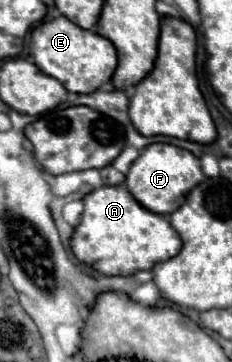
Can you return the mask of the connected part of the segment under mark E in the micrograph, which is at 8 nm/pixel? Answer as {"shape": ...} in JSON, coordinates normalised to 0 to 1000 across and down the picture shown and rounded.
{"shape":[[[280,44],[185,61],[134,88],[134,155],[177,199],[246,215],[297,254],[392,260],[461,232],[504,188],[496,127],[401,83],[358,83]]]}

